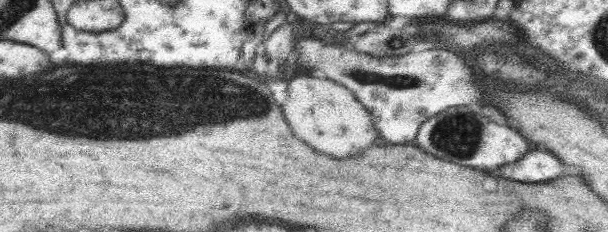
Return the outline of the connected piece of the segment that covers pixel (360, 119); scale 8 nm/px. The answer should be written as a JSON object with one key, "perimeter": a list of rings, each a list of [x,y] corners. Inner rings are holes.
{"perimeter":[[[304,73],[287,75],[286,102],[280,106],[292,135],[310,145],[314,151],[330,157],[350,157],[358,151],[379,143],[368,111],[356,101],[353,93],[329,79],[315,78]]]}

